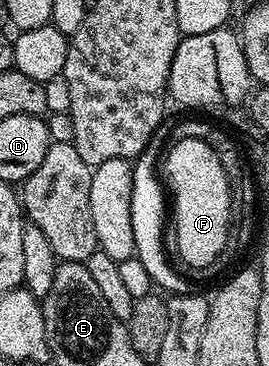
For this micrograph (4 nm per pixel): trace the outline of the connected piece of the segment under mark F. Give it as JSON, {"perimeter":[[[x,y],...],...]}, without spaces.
{"perimeter":[[[178,138],[172,143],[169,155],[164,155],[165,174],[169,177],[168,189],[171,192],[171,224],[177,233],[177,254],[193,270],[205,270],[221,253],[225,246],[230,245],[229,231],[231,229],[231,215],[229,209],[233,203],[233,196],[229,193],[229,181],[223,164],[219,164],[219,156],[204,142],[198,138]]]}

